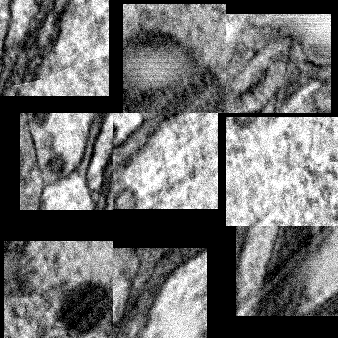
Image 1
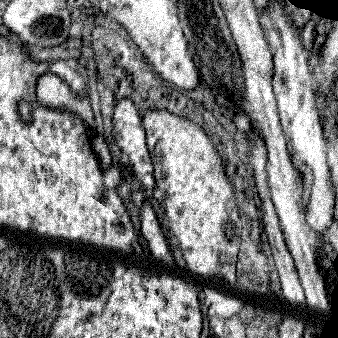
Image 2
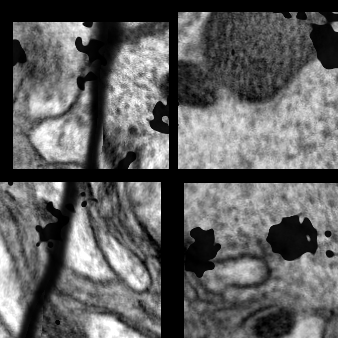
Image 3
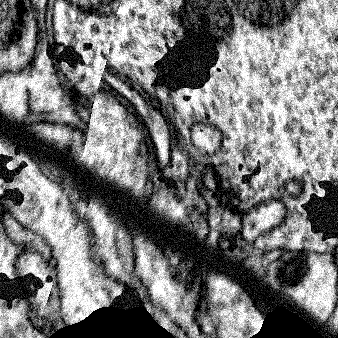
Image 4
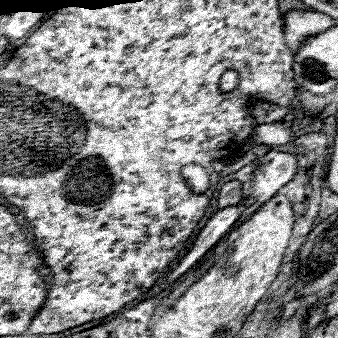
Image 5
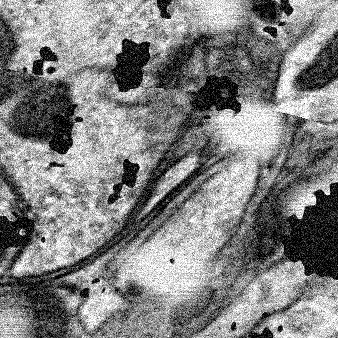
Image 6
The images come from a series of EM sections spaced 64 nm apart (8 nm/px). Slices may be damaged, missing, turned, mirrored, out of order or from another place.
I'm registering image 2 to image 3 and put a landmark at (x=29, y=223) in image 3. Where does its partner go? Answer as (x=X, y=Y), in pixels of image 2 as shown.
(x=252, y=223)

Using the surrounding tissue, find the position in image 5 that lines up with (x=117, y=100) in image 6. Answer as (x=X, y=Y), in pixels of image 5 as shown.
(x=149, y=165)

